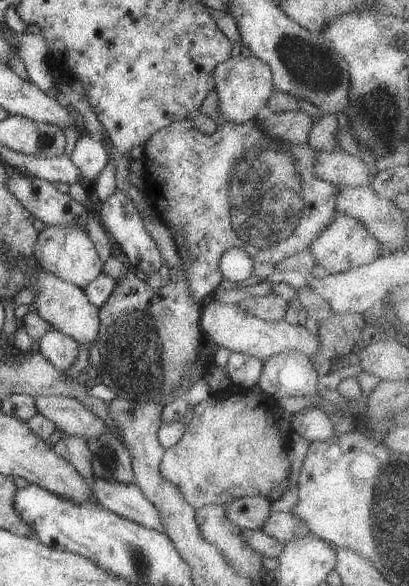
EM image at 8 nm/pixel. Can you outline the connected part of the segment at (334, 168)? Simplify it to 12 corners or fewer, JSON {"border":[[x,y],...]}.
{"border":[[315,151],[313,172],[340,186],[371,186],[376,176],[345,151]]}

